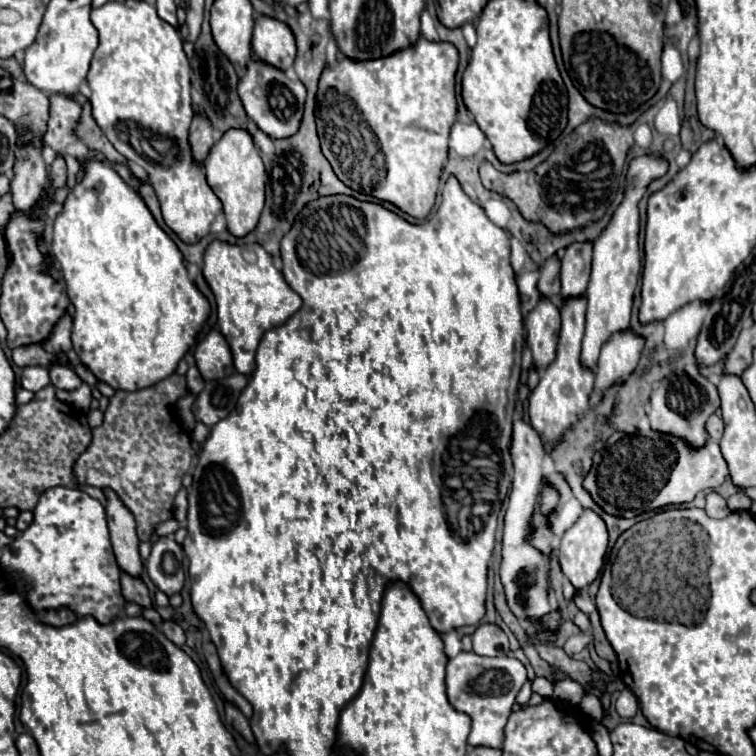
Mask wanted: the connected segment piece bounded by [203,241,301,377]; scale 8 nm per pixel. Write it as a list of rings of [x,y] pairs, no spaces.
[[[211,241],[203,261],[203,277],[217,299],[219,331],[231,347],[235,369],[249,377],[255,367],[253,355],[265,333],[265,325],[285,323],[285,319],[301,307],[301,297],[287,285],[283,273],[273,265],[273,257],[259,243],[231,245],[227,241]]]

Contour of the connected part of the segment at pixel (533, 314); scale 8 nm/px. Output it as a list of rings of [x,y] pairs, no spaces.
[[[539,297],[537,305],[525,317],[527,345],[533,351],[533,365],[537,369],[545,369],[553,361],[559,339],[559,327],[559,307],[549,297]]]

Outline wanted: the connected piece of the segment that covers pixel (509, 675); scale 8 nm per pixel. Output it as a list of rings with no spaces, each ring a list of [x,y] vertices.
[[[461,651],[457,657],[447,663],[447,697],[449,703],[471,717],[469,745],[477,747],[501,747],[503,745],[503,727],[511,715],[515,695],[527,679],[525,667],[515,657],[483,657],[473,651]]]

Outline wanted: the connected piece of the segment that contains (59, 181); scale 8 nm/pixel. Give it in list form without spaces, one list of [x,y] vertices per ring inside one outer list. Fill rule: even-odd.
[[[55,157],[55,161],[51,163],[51,179],[53,179],[55,187],[67,185],[67,167],[65,167],[65,161],[61,157]]]

